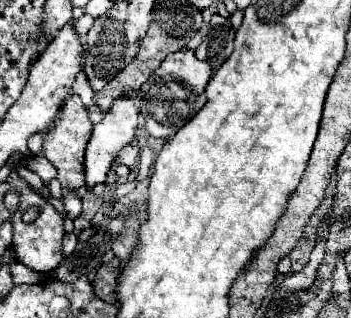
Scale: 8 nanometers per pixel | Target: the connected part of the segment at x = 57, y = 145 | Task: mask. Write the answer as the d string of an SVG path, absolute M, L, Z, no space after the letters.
M70 95L64 101L64 113L56 121L54 131L44 135L44 149L42 149L44 157L56 167L56 171L58 171L56 179L62 183L64 189L78 191L80 187L86 187L86 179L84 179L84 151L86 151L86 145L90 141L90 133L92 133L92 123L88 119L86 107L82 105L78 95Z

